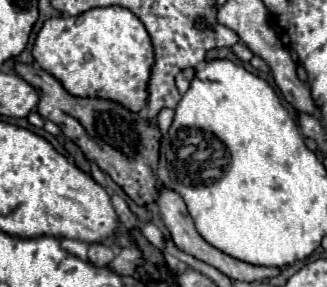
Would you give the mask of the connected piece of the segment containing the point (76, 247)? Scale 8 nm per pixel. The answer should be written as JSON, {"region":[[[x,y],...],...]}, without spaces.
{"region":[[[62,238],[60,244],[68,253],[77,256],[82,260],[87,260],[88,244],[74,239]]]}

